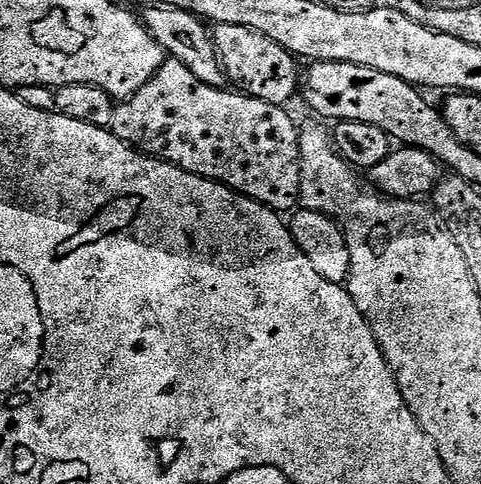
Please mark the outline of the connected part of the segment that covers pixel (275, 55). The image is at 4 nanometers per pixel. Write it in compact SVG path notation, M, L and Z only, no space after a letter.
M234 25L230 33L232 38L224 37L218 41L218 53L222 58L223 72L225 69L229 79L236 84L233 86L239 87L249 97L257 97L271 105L287 106L296 88L302 85L302 69L296 66L297 58L255 28Z

